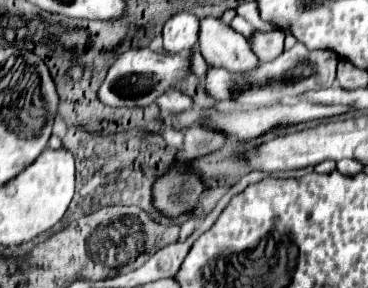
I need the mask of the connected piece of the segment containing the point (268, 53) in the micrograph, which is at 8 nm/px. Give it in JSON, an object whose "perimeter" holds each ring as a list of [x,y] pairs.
{"perimeter":[[[280,29],[254,31],[252,39],[250,39],[250,47],[252,47],[252,53],[256,53],[256,57],[260,61],[272,61],[284,49],[284,33],[280,33]]]}

